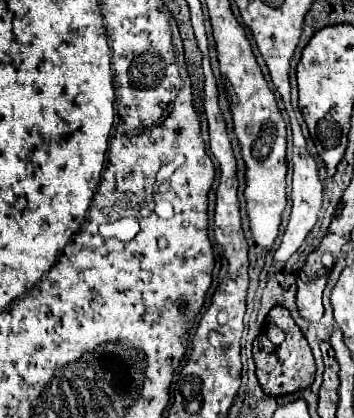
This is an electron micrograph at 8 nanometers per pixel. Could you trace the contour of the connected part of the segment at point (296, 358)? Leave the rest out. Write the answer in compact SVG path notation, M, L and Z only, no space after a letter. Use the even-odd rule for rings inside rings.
M276 306L276 308L270 310L268 324L274 324L274 326L282 328L282 332L286 334L286 340L280 346L270 346L268 344L262 350L256 348L254 362L256 362L256 376L258 376L258 382L260 382L262 390L268 396L284 396L284 394L308 388L314 382L316 364L314 364L314 358L312 358L312 352L310 352L310 346L308 346L304 334L294 324L290 312L286 308L282 308L282 306Z

